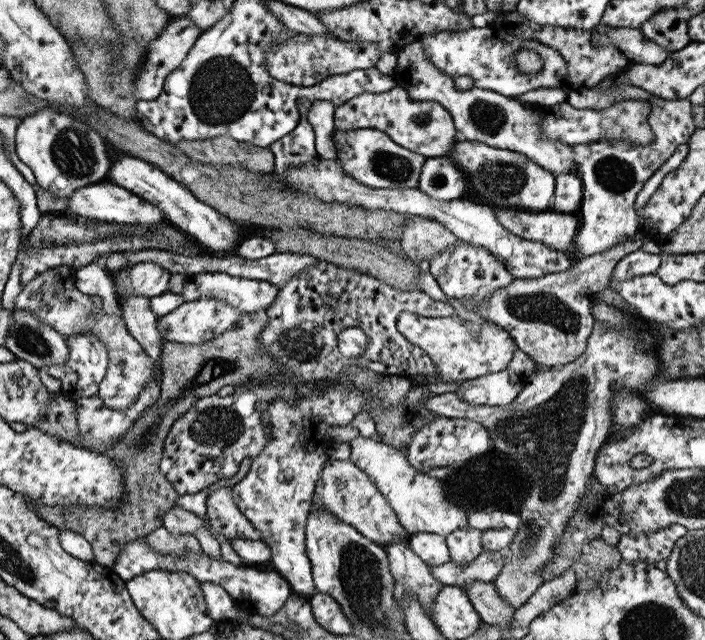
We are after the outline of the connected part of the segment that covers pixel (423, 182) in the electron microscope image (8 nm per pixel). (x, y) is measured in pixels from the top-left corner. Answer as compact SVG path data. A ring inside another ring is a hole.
M446 156L424 161L417 189L436 200L452 200L466 196L468 184L465 174Z

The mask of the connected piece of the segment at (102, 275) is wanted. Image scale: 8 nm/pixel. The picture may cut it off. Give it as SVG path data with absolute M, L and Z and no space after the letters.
M92 263L76 271L76 286L82 294L98 296L102 300L105 314L121 316L123 312L112 275Z

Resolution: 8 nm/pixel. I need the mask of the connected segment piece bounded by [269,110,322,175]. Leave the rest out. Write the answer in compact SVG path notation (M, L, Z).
M300 110L300 122L292 132L287 132L276 142L270 144L269 149L275 158L276 175L285 175L290 167L303 167L308 163L317 163L320 159L314 147L314 131L308 124L308 110Z

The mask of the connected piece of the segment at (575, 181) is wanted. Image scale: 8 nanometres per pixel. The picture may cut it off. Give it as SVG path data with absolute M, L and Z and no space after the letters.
M557 174L555 176L553 205L550 210L558 213L575 214L583 199L582 179L575 174Z

